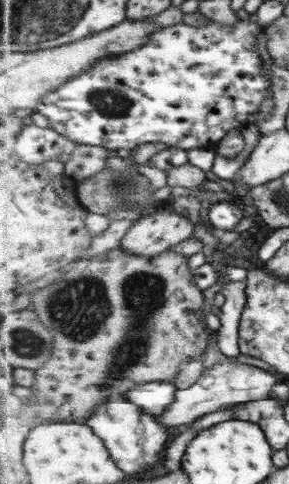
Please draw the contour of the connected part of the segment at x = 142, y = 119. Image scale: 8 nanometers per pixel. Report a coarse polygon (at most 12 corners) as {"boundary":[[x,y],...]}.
{"boundary":[[256,22],[168,26],[36,111],[79,145],[186,151],[268,97]]}

